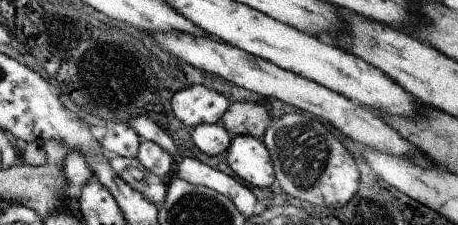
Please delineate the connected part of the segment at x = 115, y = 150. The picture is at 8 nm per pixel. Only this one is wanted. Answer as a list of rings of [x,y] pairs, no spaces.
[[[116,121],[116,125],[113,129],[107,130],[100,143],[103,145],[103,151],[108,156],[136,158],[141,141],[141,137],[131,126]]]

